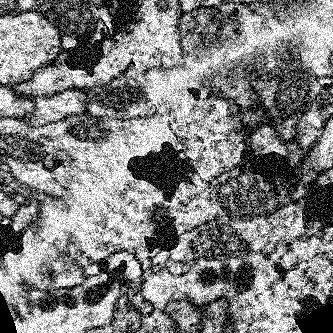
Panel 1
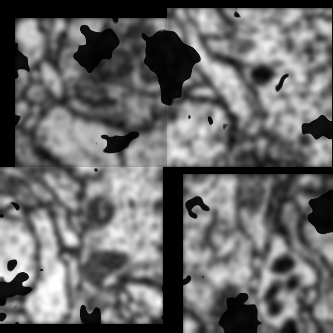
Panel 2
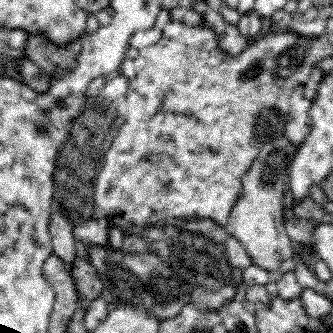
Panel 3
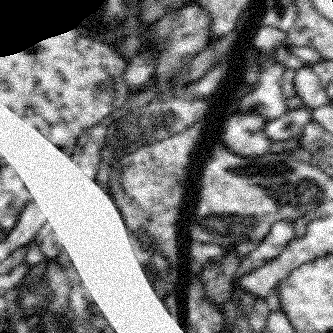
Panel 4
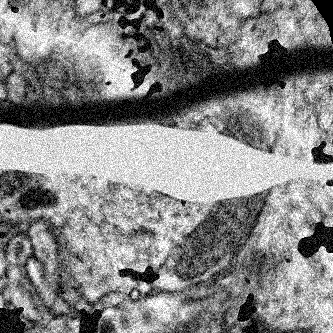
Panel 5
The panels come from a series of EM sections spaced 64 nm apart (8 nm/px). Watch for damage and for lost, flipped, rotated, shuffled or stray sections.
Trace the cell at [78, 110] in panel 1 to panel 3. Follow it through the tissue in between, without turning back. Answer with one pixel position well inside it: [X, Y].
[299, 125]

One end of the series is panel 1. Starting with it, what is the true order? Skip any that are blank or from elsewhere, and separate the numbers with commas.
1, 3, 5, 4, 2

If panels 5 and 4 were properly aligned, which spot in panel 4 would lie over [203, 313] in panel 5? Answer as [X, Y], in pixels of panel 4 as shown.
[174, 73]

